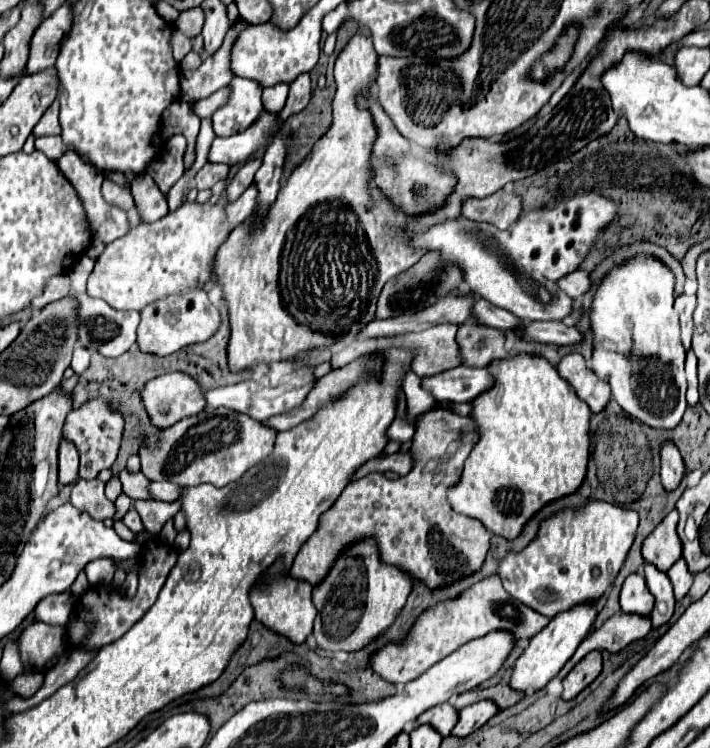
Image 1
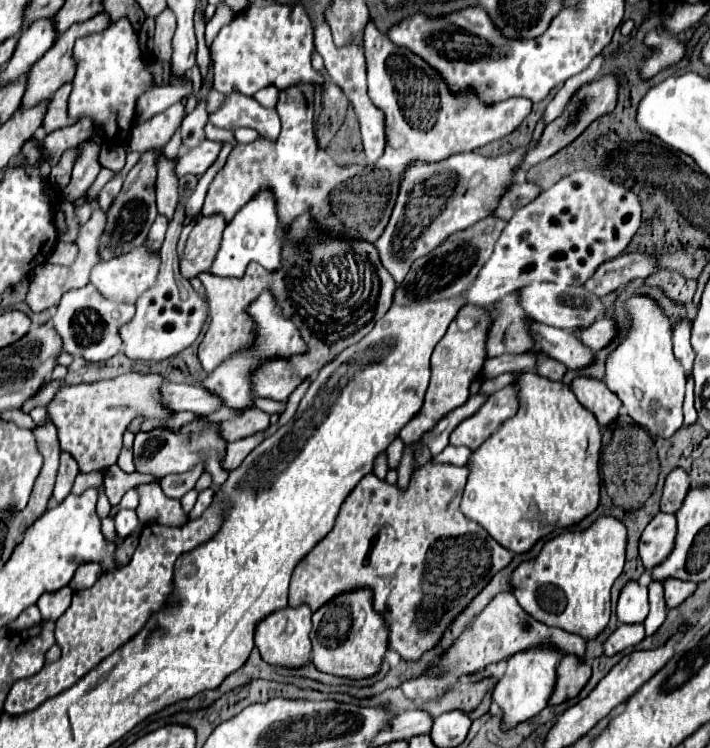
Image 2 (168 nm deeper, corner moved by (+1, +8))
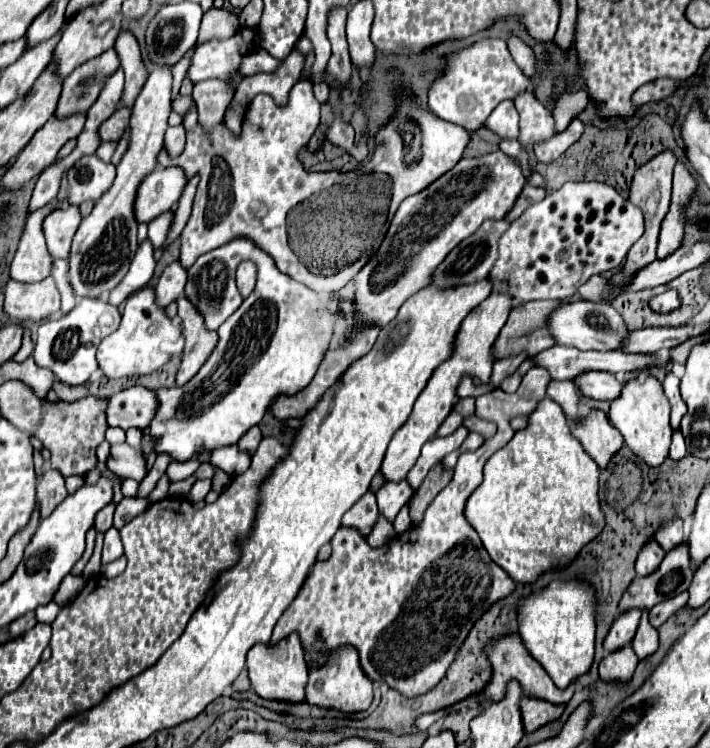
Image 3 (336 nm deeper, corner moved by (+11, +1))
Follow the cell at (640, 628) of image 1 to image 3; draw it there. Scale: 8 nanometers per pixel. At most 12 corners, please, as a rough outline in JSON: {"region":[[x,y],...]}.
{"region":[[632,646],[600,662],[600,680],[630,682],[638,658]]}

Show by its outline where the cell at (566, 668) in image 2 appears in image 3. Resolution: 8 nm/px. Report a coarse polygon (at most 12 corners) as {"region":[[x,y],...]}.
{"region":[[520,698],[524,732],[560,718],[564,706]]}

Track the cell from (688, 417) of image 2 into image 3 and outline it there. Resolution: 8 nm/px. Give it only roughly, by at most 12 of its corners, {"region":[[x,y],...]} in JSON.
{"region":[[674,432],[670,458],[682,460],[686,456],[682,432]]}

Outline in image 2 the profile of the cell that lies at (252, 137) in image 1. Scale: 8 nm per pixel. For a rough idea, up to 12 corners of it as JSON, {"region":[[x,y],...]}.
{"region":[[206,139],[178,157],[178,177],[202,175],[220,155],[224,143]]}

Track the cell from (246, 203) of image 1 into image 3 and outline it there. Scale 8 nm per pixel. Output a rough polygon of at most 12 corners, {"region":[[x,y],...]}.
{"region":[[170,264],[156,286],[156,304],[166,308],[184,294],[186,270]]}

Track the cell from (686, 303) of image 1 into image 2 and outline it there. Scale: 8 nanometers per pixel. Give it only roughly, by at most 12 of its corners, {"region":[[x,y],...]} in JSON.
{"region":[[690,317],[674,323],[674,353],[690,375],[694,349]]}

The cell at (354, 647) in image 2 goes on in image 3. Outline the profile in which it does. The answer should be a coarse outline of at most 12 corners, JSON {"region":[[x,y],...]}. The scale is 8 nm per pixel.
{"region":[[354,648],[310,670],[310,706],[356,714],[372,704],[372,682]]}

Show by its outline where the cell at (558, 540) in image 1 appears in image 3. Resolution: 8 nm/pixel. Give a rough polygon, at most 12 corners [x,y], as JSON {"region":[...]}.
{"region":[[594,588],[520,602],[524,646],[560,690],[594,662]]}

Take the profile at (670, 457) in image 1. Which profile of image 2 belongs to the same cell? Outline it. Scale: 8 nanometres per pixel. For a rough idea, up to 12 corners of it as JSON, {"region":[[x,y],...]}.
{"region":[[674,467],[664,483],[660,511],[676,513],[690,489],[686,471]]}

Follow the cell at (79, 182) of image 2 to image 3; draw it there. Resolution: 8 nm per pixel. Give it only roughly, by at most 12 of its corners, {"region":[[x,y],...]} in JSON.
{"region":[[48,206],[28,214],[10,264],[16,282],[50,276],[50,256],[42,232]]}

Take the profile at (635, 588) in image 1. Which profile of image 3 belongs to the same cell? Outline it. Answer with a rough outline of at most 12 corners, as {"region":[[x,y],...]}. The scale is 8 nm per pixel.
{"region":[[640,610],[624,612],[604,640],[604,652],[628,646],[636,634]]}

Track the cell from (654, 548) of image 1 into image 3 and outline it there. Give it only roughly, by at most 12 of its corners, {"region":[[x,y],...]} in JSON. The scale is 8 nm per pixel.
{"region":[[648,542],[638,560],[638,576],[652,574],[664,560],[664,550]]}

